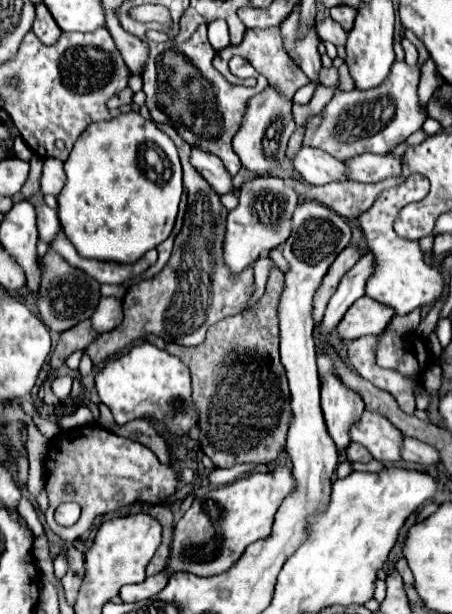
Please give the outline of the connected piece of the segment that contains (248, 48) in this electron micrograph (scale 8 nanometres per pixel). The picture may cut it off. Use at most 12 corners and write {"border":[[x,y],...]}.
{"border":[[280,27],[248,29],[238,47],[216,53],[216,67],[230,83],[228,61],[250,61],[282,97],[292,99],[310,83],[290,63]]}

